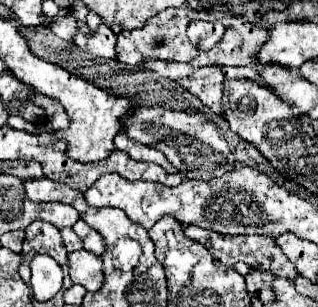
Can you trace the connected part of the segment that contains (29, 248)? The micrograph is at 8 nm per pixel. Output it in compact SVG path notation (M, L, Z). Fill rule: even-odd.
M35 221L31 223L27 229L25 229L27 237L23 241L23 257L25 257L25 263L29 263L31 257L39 255L39 253L45 253L45 255L51 255L63 269L65 273L65 285L63 289L69 289L71 287L71 279L69 279L69 267L67 267L67 251L65 251L65 245L61 241L61 233L55 225L51 223L45 223L45 221Z

